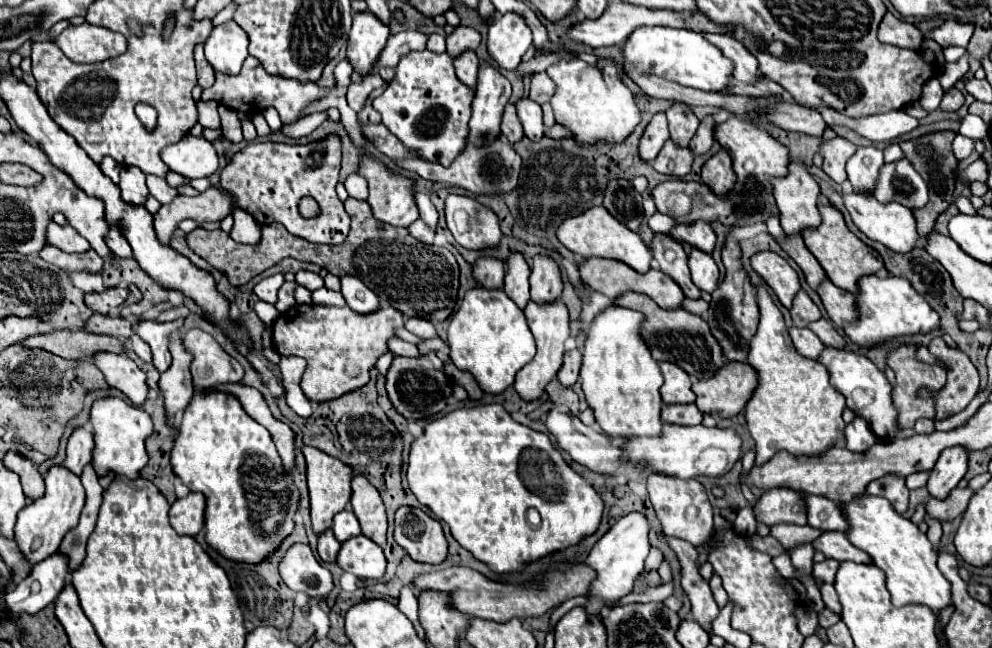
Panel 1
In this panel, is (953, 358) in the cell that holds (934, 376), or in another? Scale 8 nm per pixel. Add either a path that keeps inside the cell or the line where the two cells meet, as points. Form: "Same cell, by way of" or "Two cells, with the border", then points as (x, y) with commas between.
Two cells, with the border (920, 390), (927, 388), (927, 391), (933, 392), (940, 391), (940, 388), (944, 387), (944, 384), (947, 382), (947, 372), (946, 367), (942, 365)

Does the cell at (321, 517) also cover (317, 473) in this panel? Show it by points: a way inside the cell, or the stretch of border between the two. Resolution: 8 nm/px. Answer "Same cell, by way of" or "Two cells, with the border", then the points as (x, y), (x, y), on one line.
Same cell, by way of (318, 495)

